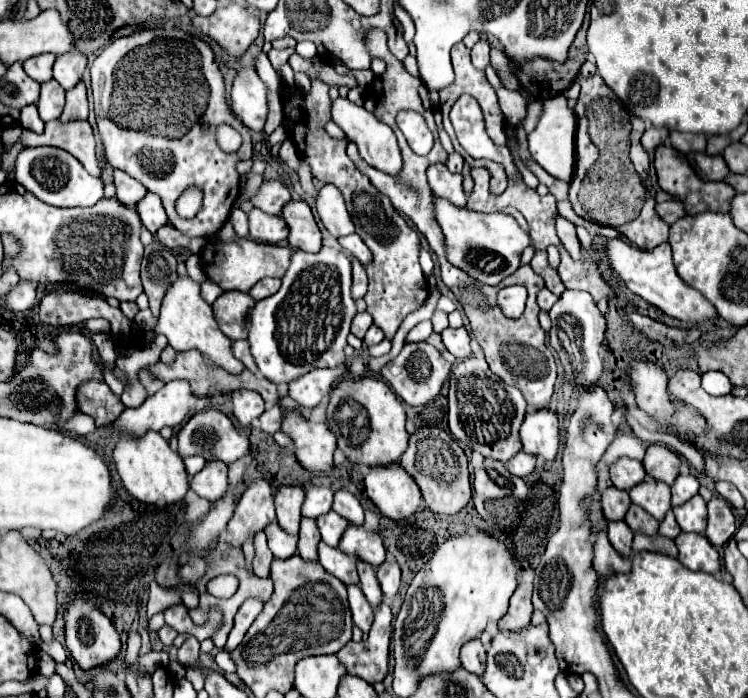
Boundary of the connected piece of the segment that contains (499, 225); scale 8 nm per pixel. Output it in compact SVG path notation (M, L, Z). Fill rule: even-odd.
M436 198L436 220L442 226L446 238L446 256L448 260L468 272L478 282L496 286L500 280L510 276L520 266L520 256L524 248L530 246L530 236L518 226L512 216L494 212L474 212L468 208L456 208L448 200Z

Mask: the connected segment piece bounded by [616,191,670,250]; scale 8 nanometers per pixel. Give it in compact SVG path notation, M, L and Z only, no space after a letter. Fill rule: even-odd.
M647 191L646 200L639 216L632 222L616 228L622 234L622 238L630 240L634 246L638 246L642 250L652 250L658 244L668 241L670 226L662 222L655 211L655 205L654 195ZM654 236L660 236L660 238L654 238Z

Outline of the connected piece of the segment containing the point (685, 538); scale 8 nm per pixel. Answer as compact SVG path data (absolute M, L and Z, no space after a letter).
M682 532L676 536L676 546L678 546L678 560L688 568L688 570L702 570L710 574L720 572L720 556L714 546L706 540L704 534L688 534Z

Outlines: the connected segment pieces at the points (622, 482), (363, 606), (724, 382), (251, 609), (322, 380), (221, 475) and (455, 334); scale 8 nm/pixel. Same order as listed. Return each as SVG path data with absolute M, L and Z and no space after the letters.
M618 458L610 466L610 480L620 490L630 490L632 486L642 482L644 478L646 478L646 472L644 472L644 466L642 466L640 460Z
M354 584L348 586L348 602L350 602L354 624L366 634L370 630L374 614L372 614L372 606L368 604L366 596L362 594L362 590L358 586L354 586Z
M706 372L706 374L702 374L702 388L712 396L732 392L732 384L730 384L728 376L724 376L724 372Z
M250 598L250 600L246 600L246 602L240 606L240 610L238 610L238 614L236 614L236 618L234 618L232 632L230 632L228 642L226 642L226 650L228 650L228 652L234 650L234 648L242 642L246 630L250 628L250 624L254 622L254 618L256 618L260 612L262 612L262 602L260 602L260 600L252 600L252 598Z
M346 364L338 368L316 368L314 372L308 372L296 380L292 380L290 386L290 396L308 408L314 408L320 404L326 392L332 390L332 386L344 376Z
M210 460L210 462L206 462L206 466L192 478L190 488L192 488L198 496L202 496L202 498L214 502L214 500L218 500L218 496L222 496L222 492L226 490L226 480L228 480L228 468L226 468L226 464L224 464L224 462L218 462L218 460Z
M446 328L442 332L442 342L444 342L446 350L450 354L454 354L458 360L470 356L470 334L464 328L458 328L458 330Z

